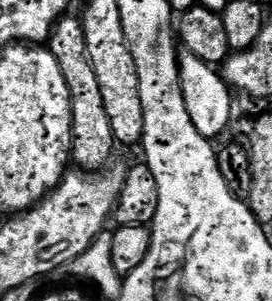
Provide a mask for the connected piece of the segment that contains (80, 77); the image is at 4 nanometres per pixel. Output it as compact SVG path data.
M64 16L51 30L49 49L53 60L61 64L61 76L65 76L65 85L69 88L71 97L71 153L80 171L94 172L102 170L112 161L117 151L117 143L113 136L113 127L109 125L109 112L105 112L105 99L101 97L101 83L97 81L97 71L93 69L93 60L89 60L89 44L85 44L85 30L78 17Z

